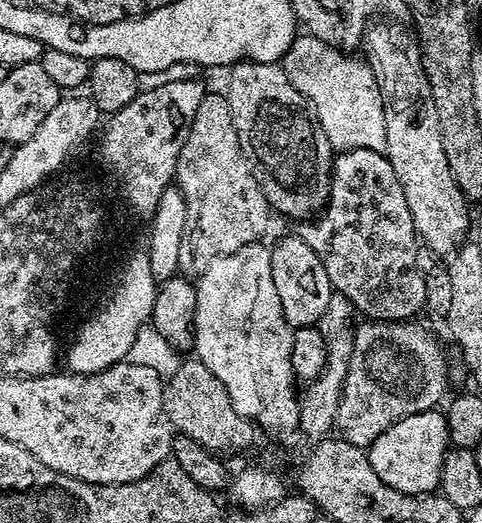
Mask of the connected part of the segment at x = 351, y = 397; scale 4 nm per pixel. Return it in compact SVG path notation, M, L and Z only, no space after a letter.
M355 362L345 374L343 393L335 415L337 432L342 439L353 446L366 450L378 436L389 430L389 426L393 426L401 417L408 416L411 411L413 411L413 401L410 396L404 396L402 392L387 387L370 369L362 363Z

